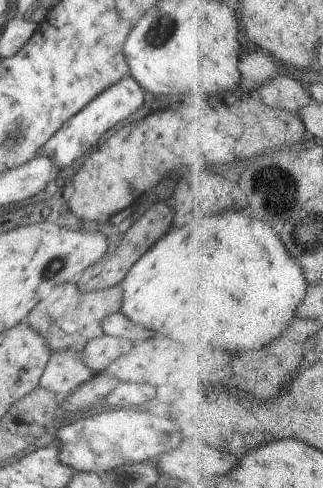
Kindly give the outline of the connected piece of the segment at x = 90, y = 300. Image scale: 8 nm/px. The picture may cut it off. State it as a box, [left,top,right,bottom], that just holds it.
[30,283,122,351]

